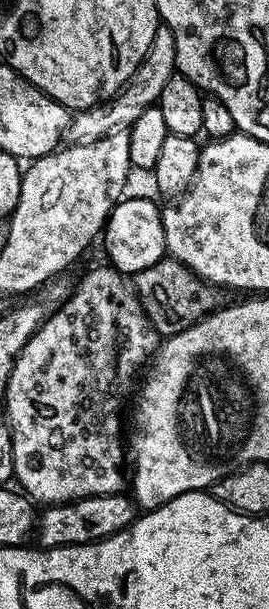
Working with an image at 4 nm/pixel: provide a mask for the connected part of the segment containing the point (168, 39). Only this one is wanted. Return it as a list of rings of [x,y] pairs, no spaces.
[[[165,24],[156,28],[156,36],[150,45],[150,51],[144,56],[142,64],[132,72],[132,76],[118,90],[115,96],[105,102],[91,106],[87,110],[77,111],[67,126],[66,136],[71,143],[90,143],[114,131],[129,129],[140,114],[157,103],[164,85],[176,72],[176,40]]]

